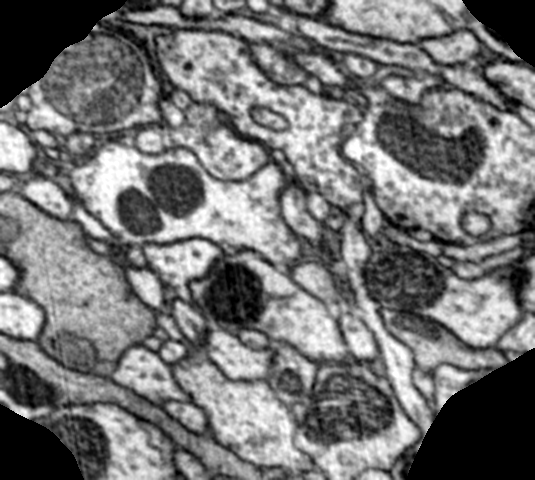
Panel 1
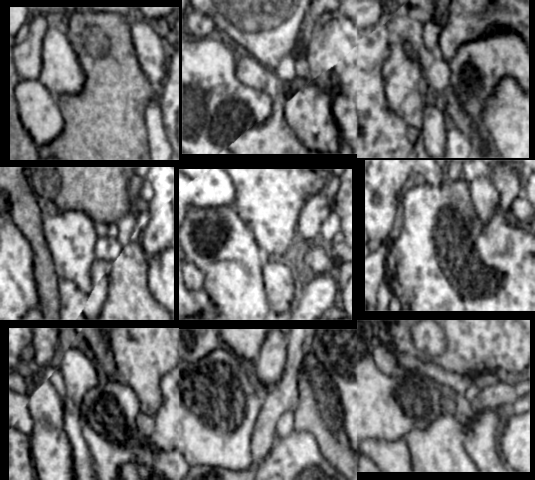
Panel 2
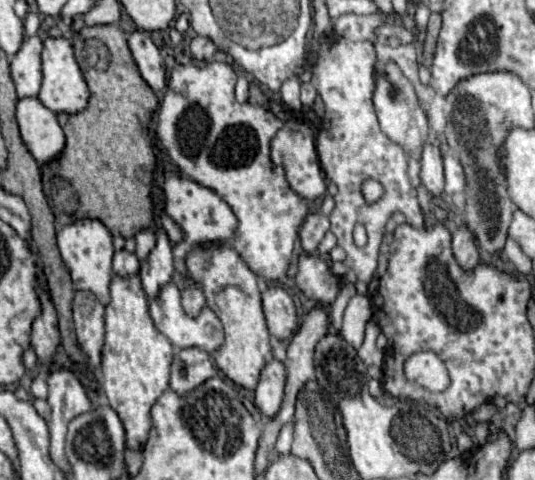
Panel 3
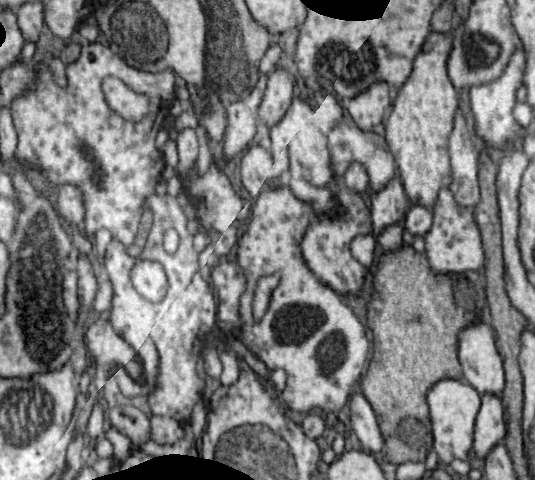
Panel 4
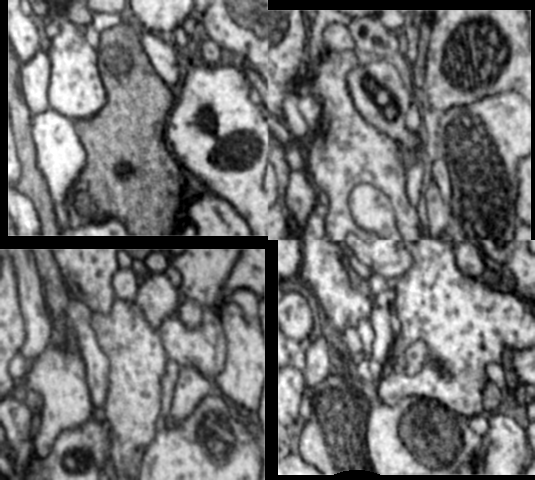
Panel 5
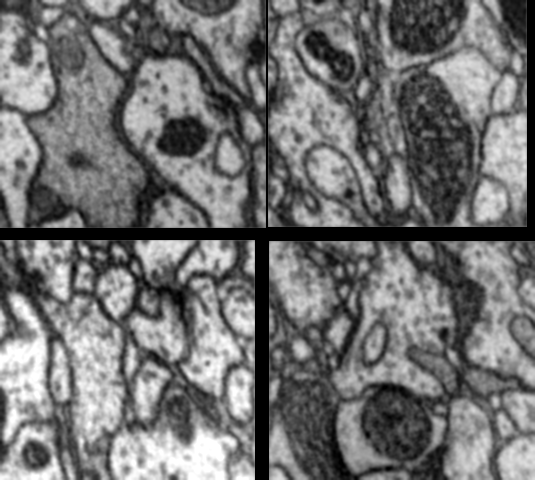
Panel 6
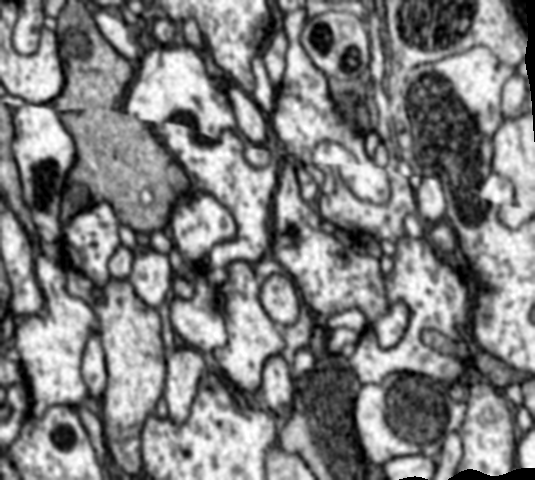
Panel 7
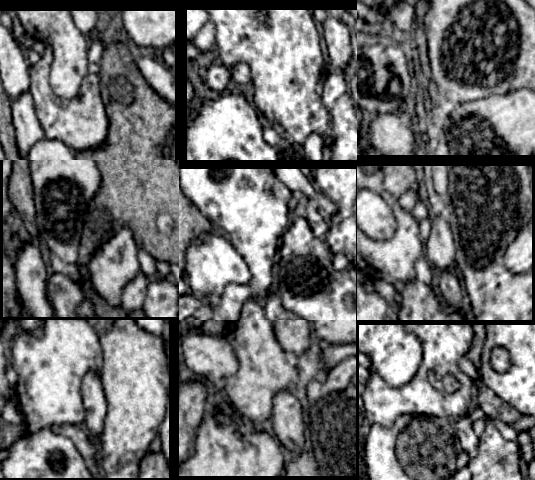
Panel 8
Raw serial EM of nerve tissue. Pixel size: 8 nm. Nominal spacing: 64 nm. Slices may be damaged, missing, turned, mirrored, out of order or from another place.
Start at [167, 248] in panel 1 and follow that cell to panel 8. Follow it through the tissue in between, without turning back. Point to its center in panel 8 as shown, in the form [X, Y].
[211, 262]

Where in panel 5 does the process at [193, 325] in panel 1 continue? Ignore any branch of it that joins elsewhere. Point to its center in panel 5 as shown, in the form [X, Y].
[157, 296]

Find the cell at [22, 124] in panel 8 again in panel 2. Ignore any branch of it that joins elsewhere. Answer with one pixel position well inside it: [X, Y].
[27, 58]

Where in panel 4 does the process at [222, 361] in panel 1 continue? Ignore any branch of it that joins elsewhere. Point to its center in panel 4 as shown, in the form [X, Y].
[346, 143]

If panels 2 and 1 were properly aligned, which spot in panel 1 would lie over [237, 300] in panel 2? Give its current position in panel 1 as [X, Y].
[302, 322]

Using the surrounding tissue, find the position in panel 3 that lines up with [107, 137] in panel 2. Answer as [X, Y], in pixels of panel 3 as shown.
[105, 146]

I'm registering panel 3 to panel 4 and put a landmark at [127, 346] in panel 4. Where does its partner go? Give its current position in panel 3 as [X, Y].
[387, 126]

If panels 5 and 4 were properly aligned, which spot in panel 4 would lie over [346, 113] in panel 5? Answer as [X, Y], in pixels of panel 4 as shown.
[173, 353]

